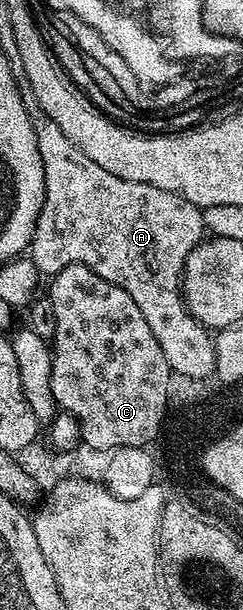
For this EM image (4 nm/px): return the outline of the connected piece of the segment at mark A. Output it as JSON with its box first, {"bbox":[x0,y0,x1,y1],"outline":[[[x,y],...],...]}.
{"bbox":[28,117,204,376],"outline":[[[35,117],[34,131],[36,148],[40,148],[40,160],[44,166],[44,202],[36,220],[28,256],[36,264],[39,275],[53,276],[60,272],[60,268],[68,268],[68,264],[84,264],[92,268],[96,276],[104,276],[104,280],[124,288],[124,292],[136,300],[136,308],[140,308],[144,320],[148,320],[152,336],[156,336],[170,362],[192,376],[192,332],[200,332],[202,326],[188,312],[186,300],[182,297],[182,275],[192,248],[196,248],[204,238],[202,210],[178,194],[164,192],[164,188],[112,176],[112,172],[84,156],[84,152],[80,152],[80,148],[76,148],[76,144],[72,144],[72,140],[68,140],[50,118]]]}

